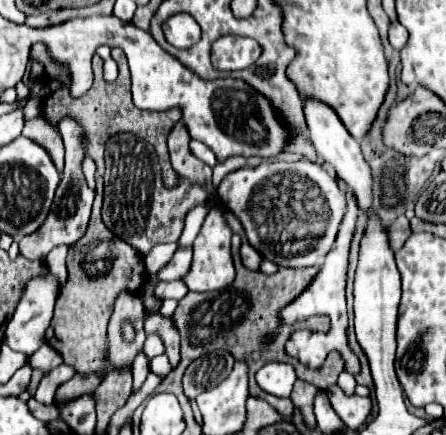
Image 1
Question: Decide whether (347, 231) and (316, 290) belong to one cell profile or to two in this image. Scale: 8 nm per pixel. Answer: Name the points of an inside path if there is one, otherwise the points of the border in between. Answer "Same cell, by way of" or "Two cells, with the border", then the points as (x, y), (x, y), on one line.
Same cell, by way of (337, 261)

